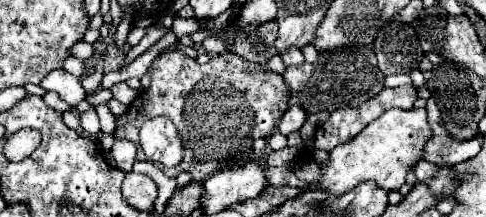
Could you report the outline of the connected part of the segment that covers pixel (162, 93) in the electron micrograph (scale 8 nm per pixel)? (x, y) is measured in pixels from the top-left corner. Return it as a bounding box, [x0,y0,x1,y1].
[116,51,290,183]

